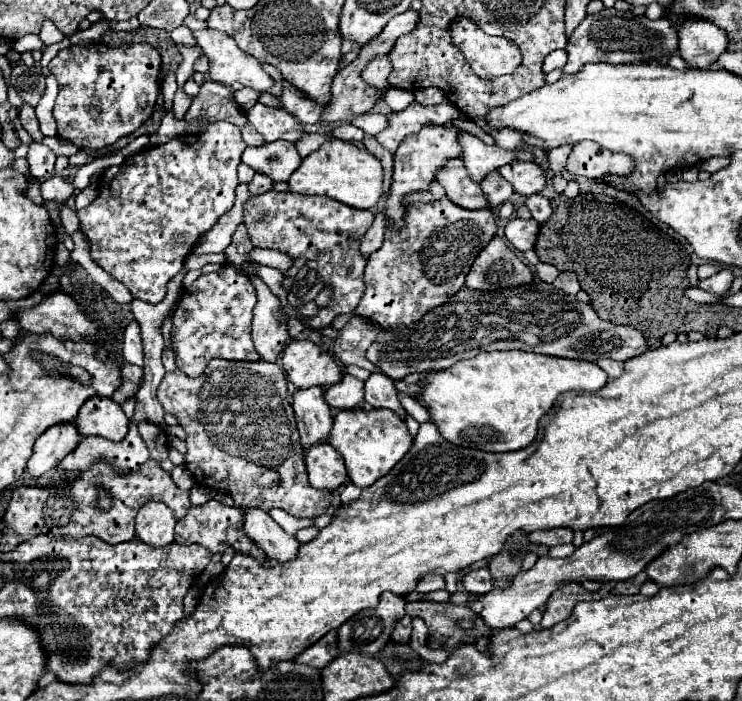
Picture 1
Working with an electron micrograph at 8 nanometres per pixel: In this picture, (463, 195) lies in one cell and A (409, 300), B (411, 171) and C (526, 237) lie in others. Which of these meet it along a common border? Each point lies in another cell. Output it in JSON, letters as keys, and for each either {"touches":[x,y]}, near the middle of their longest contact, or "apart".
{"A":{"touches":[464,207]},"B":{"touches":[445,164]},"C":"apart"}

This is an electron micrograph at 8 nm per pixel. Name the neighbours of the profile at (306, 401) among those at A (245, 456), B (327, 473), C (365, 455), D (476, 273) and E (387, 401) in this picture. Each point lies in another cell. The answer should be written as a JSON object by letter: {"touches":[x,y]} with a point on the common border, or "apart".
{"A":{"touches":[296,426]},"B":{"touches":[315,443]},"C":{"touches":[331,428]},"D":"apart","E":"apart"}

